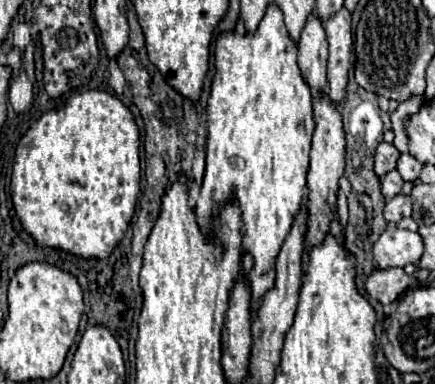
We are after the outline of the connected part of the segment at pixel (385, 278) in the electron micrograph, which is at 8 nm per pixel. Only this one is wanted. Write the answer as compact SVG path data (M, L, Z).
M374 268L364 278L364 290L370 298L392 304L406 290L406 272L402 268Z

